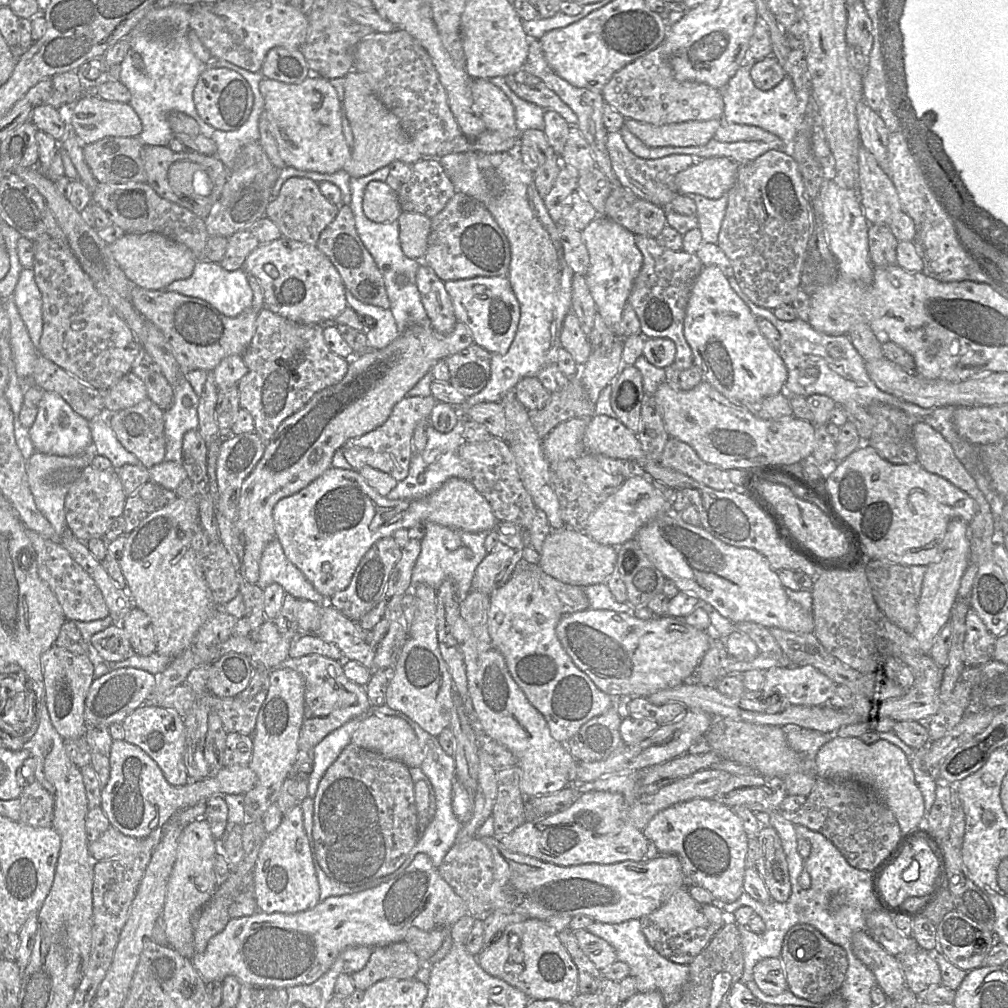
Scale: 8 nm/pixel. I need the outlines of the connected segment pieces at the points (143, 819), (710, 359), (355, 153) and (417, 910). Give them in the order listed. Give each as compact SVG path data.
M113 740L109 763L110 775L101 791L101 808L111 826L135 838L148 836L185 808L205 802L214 795L245 795L257 783L257 776L248 765L232 765L224 766L214 777L173 786L166 781L161 768L146 752L125 740Z
M704 266L695 279L686 307L683 330L693 353L694 365L700 368L703 381L709 382L732 403L755 403L784 390L788 371L783 359L761 333L756 316L717 266Z
M355 69L344 77L343 106L354 141L351 156L343 167L350 177L369 175L393 161L413 165L423 157L401 126L398 117L381 102L366 78Z
M419 853L401 875L374 888L328 897L312 909L294 914L258 911L251 916L231 918L225 928L209 940L204 952L193 956L192 962L205 982L223 981L227 976L234 976L241 984L254 987L309 985L326 973L338 955L348 947L367 946L374 949L402 942L411 927L424 931L450 928L466 914L463 900L441 877L430 857Z

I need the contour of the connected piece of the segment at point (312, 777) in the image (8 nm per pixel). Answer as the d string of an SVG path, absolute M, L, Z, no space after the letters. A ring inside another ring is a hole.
M370 710L346 722L328 734L314 747L313 770L308 776L308 797L314 798L318 784L326 770L336 761L343 749L351 743L351 736L360 722L371 715Z

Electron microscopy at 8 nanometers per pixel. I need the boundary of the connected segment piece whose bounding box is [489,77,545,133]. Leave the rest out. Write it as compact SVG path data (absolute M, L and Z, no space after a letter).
M494 77L489 81L499 88L512 103L515 110L516 128L520 133L528 129L544 130L545 109L519 98L508 87L504 77Z

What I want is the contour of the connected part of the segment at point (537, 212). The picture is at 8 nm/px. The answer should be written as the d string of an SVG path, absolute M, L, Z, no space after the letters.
M473 152L473 155L477 156L476 166L481 176L485 177L485 171L492 168L502 182L502 187L497 187L499 194L494 193L491 201L484 206L491 212L510 244L511 261L507 276L520 305L520 320L514 340L507 353L504 355L491 354L490 378L480 392L466 398L462 404L464 409L482 402L500 402L506 394L514 390L522 378L537 376L542 368L557 362L559 350L562 348L560 334L563 321L567 313L571 311L572 277L574 275L574 271L561 257L561 248L559 247L560 254L558 254L550 239L551 236L559 246L558 224L551 218L544 200L539 194L533 172L517 154Z

